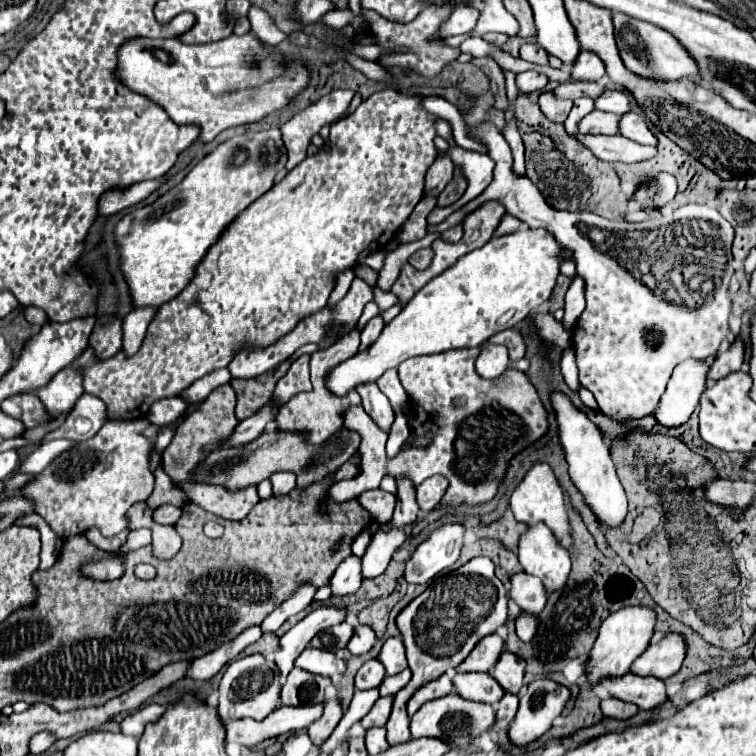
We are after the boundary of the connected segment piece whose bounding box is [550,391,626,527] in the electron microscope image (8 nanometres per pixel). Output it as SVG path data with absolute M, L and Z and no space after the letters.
M562 391L550 393L550 403L556 411L560 443L564 447L564 455L570 465L570 477L572 477L574 485L584 495L584 501L594 511L596 519L600 523L618 527L626 517L626 495L624 495L624 489L616 477L616 469L610 459L608 445L602 439L600 429L588 419L588 415L584 411L580 411L570 401L570 397L566 393L562 393Z

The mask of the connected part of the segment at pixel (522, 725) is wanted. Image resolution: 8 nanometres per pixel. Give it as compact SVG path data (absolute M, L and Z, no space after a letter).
M540 677L526 685L520 695L520 707L510 727L510 739L518 745L526 745L538 739L552 727L552 721L562 713L572 693L568 687Z

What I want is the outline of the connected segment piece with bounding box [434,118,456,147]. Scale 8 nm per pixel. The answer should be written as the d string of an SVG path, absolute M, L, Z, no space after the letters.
M442 118L436 119L434 127L436 129L437 134L446 139L451 147L456 145L456 142L451 135L451 128L449 124L446 123L446 121L444 121L444 119Z

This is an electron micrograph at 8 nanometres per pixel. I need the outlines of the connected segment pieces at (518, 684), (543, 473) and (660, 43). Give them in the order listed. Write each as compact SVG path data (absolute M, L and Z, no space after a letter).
M504 651L492 675L502 685L504 691L518 695L522 689L522 679L524 679L524 659L520 659L518 655L510 651Z
M536 461L524 475L524 479L514 487L512 495L510 495L510 509L514 513L514 517L526 525L544 521L558 539L570 535L570 525L568 525L568 513L566 513L566 505L564 505L564 491L558 483L558 479L554 477L554 471L550 469L550 465Z
M612 13L612 21L616 27L616 43L620 49L620 57L632 73L652 79L680 79L680 77L698 75L696 63L692 61L688 51L682 49L682 45L668 31L652 23L626 17L622 13Z

